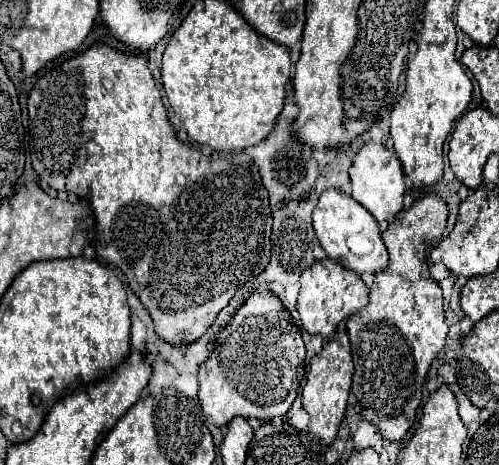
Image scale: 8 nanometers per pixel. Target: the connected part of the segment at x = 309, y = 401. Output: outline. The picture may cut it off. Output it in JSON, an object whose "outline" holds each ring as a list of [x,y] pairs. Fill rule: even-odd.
{"outline":[[[341,326],[325,344],[319,354],[315,354],[309,362],[309,374],[307,382],[303,386],[303,408],[309,412],[309,430],[319,436],[325,444],[331,444],[337,436],[339,424],[345,414],[347,396],[351,388],[351,376],[353,376],[353,358],[351,358],[351,346],[345,328]]]}

